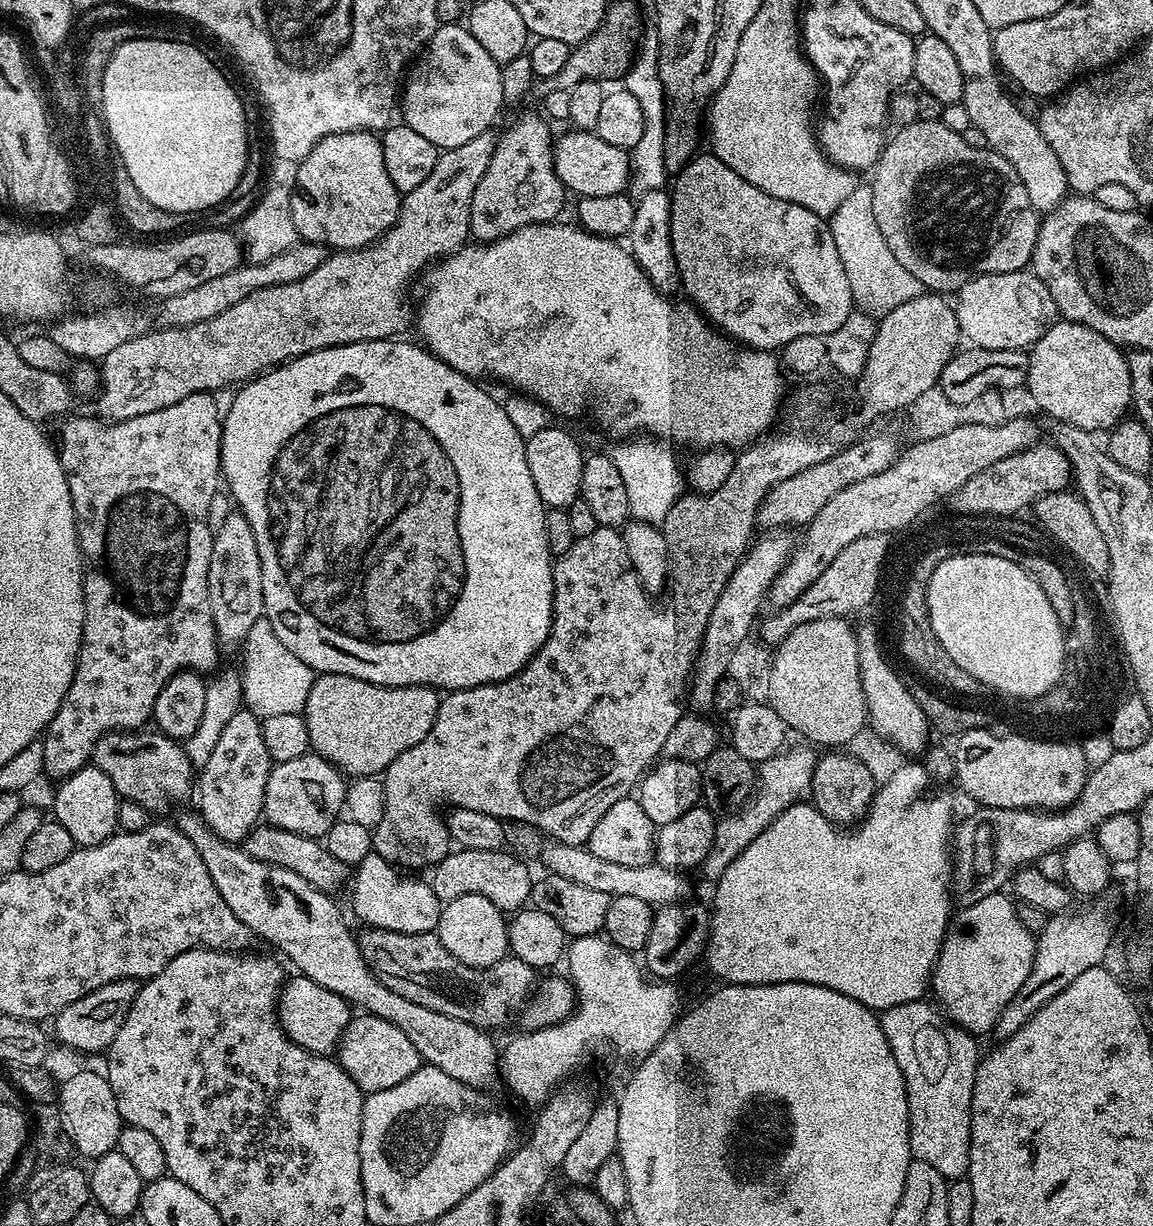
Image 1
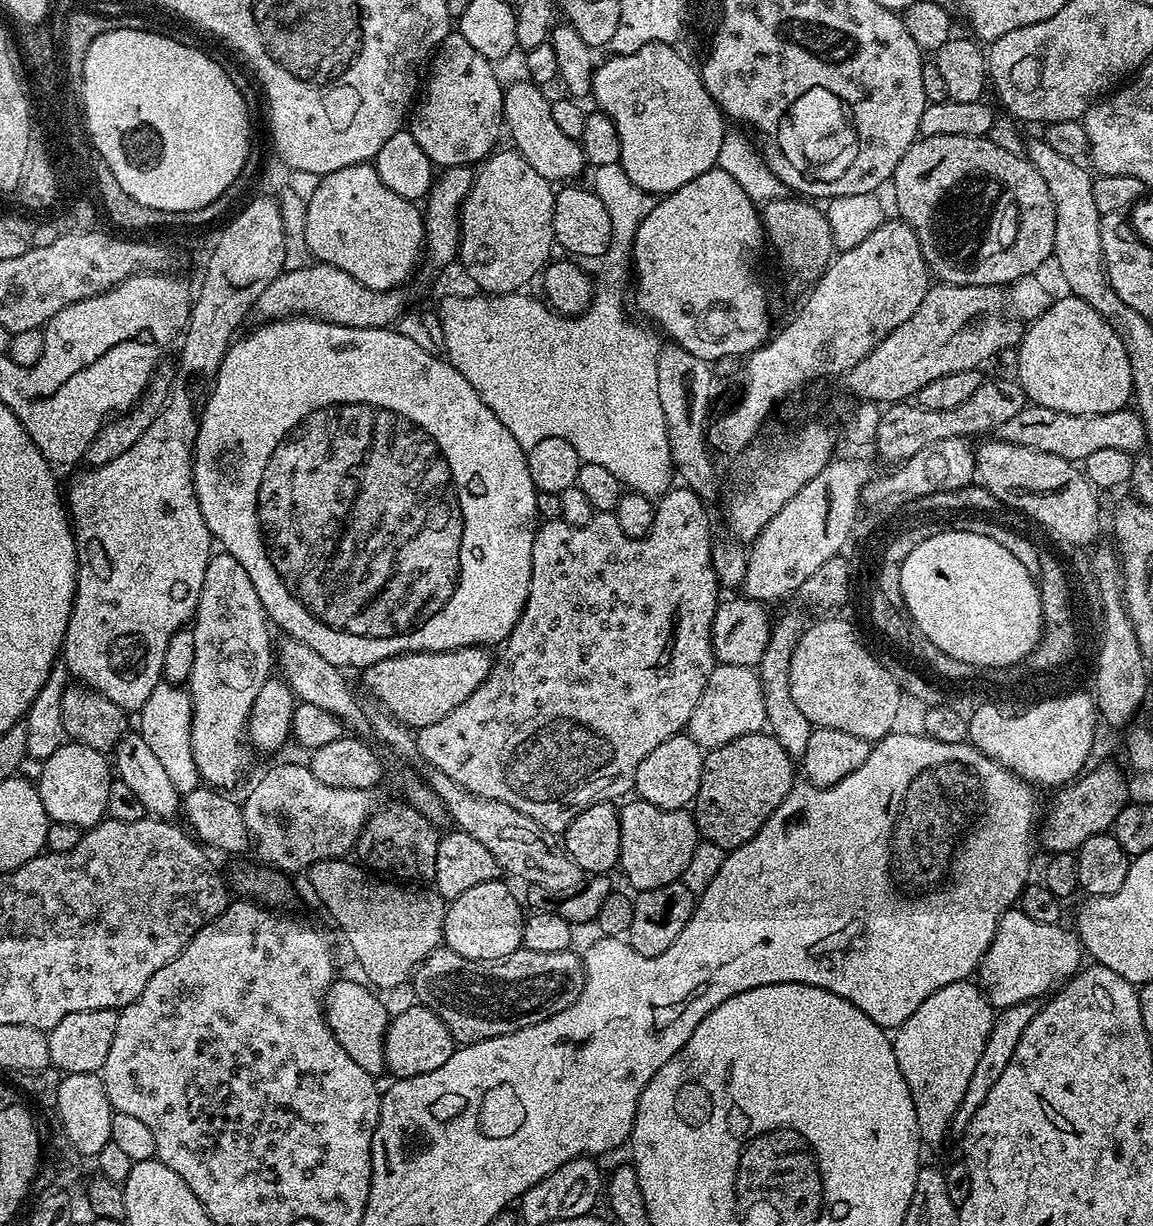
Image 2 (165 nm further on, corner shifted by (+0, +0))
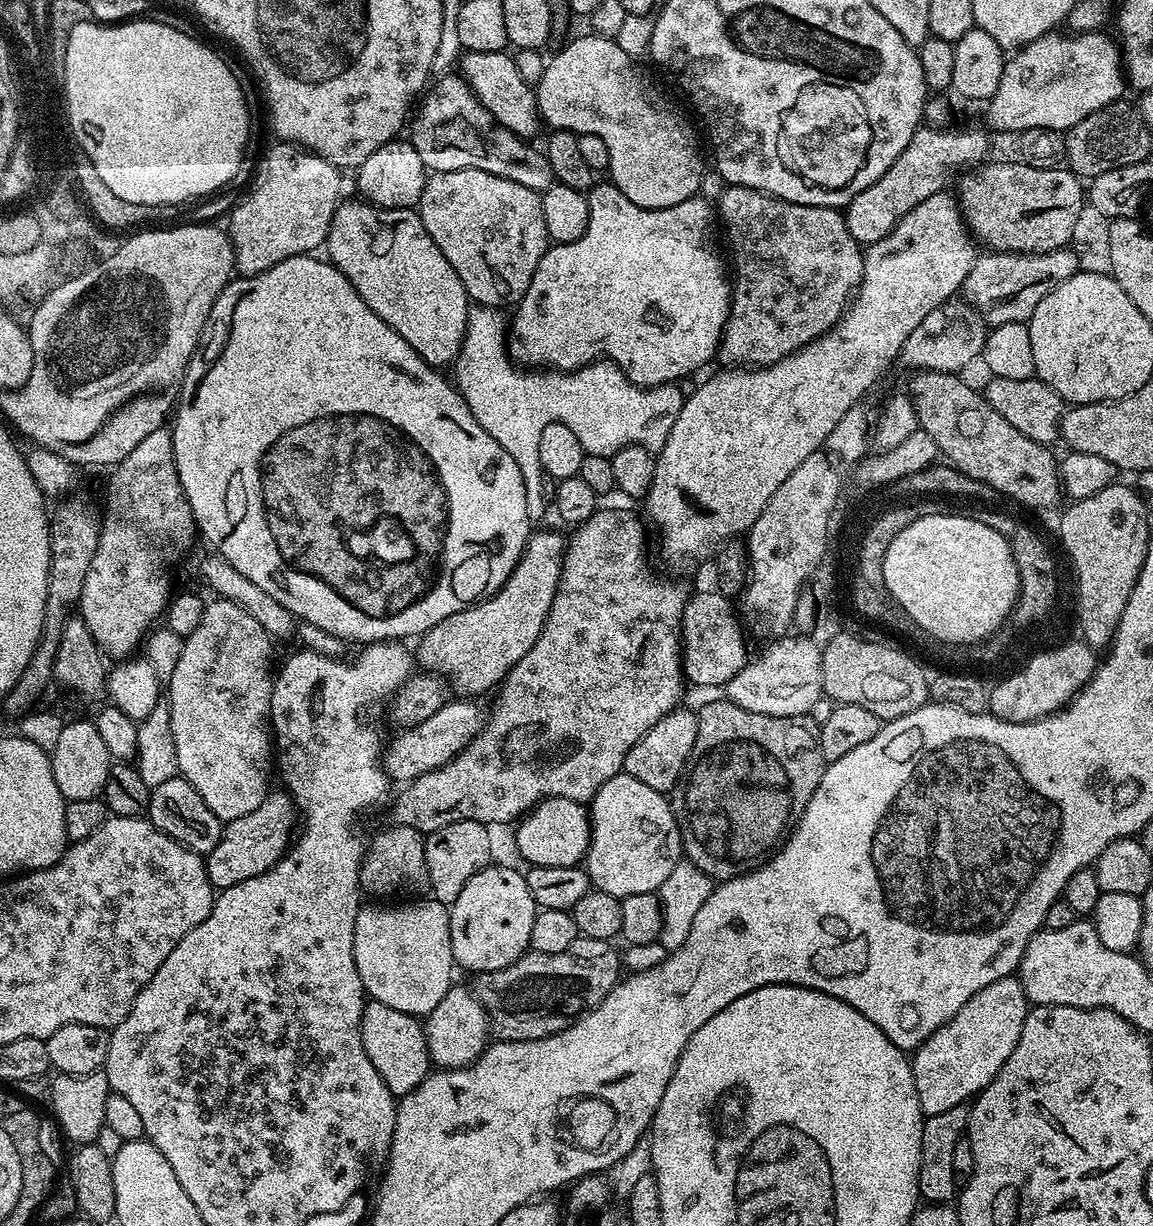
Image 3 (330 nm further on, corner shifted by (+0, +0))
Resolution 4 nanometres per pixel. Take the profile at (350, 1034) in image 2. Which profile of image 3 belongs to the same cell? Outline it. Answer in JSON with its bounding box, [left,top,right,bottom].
[360,999,430,1098]

